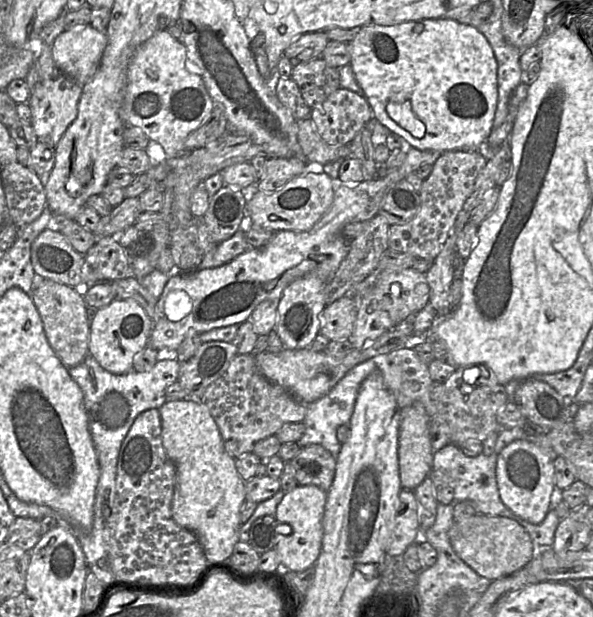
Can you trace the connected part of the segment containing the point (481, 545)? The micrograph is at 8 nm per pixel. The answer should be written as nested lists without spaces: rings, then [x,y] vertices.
[[[475,514],[454,522],[449,540],[457,555],[477,574],[490,581],[519,571],[537,554],[528,532],[516,521],[505,517]]]

